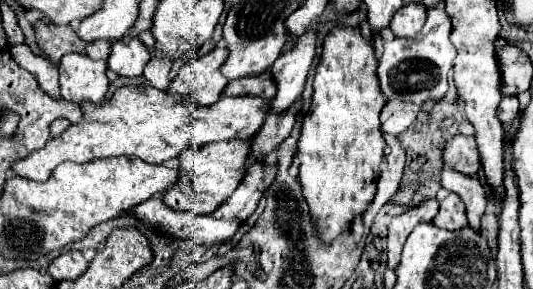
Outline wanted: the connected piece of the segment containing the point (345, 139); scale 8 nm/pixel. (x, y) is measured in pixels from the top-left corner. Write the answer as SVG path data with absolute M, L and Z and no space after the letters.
M337 25L323 39L311 111L303 119L297 153L301 159L299 181L303 195L317 225L317 235L325 243L333 241L357 215L365 213L375 197L375 179L385 149L379 123L385 95L381 95L375 69L373 43L361 35L359 27Z

